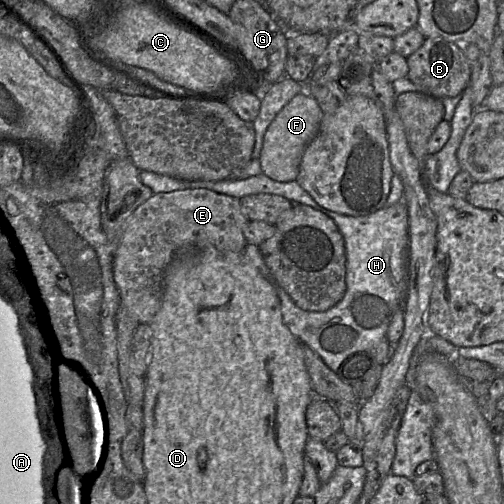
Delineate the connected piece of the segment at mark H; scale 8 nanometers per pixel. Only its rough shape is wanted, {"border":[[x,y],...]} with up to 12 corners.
{"border":[[404,198],[365,216],[326,209],[346,292],[326,311],[279,285],[284,323],[337,373],[387,339],[408,288]]}

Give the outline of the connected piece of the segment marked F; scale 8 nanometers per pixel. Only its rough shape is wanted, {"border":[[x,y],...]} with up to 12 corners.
{"border":[[302,91],[264,135],[262,174],[296,181],[317,136],[319,104]]}

